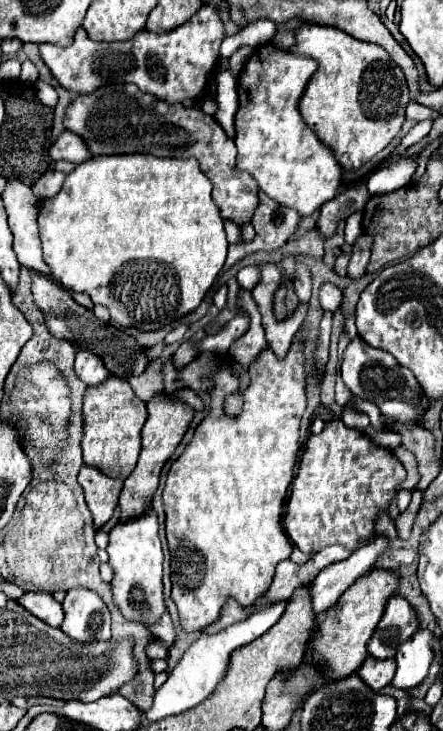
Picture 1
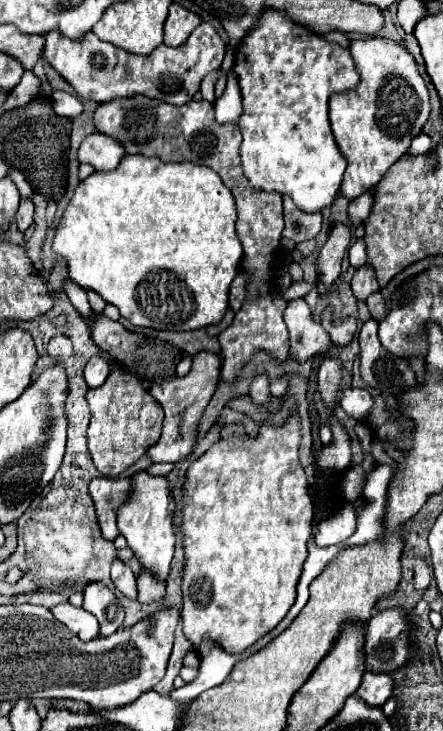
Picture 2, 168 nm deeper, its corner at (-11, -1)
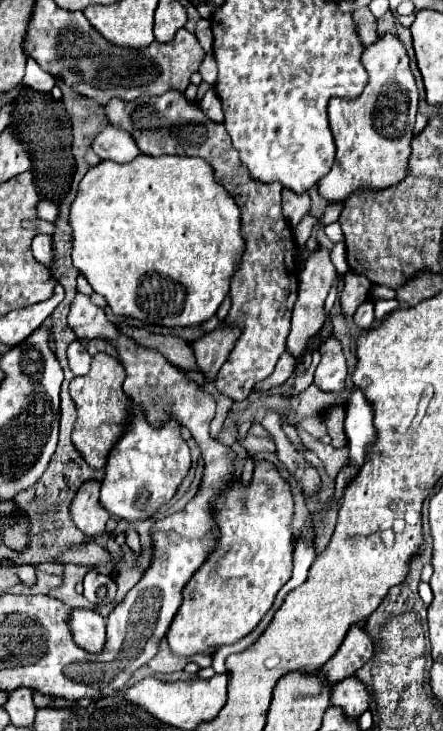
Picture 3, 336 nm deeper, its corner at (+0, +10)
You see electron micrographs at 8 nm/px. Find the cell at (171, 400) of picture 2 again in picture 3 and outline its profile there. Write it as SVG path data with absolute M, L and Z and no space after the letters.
M219 325L215 331L209 335L203 335L193 343L193 351L197 357L197 365L203 369L203 375L207 381L213 381L229 357L237 337L241 335L239 327L229 327L229 325Z

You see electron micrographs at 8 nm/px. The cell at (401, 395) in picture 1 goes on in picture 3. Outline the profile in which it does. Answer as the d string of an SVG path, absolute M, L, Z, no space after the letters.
M371 301L361 303L359 309L355 311L353 319L355 319L355 323L357 323L361 329L369 329L371 323L373 323L373 303L371 303Z

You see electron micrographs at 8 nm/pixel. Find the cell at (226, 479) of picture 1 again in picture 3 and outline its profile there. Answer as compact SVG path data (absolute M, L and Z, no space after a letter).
M259 461L253 479L247 487L239 481L217 501L217 525L221 529L219 543L203 567L191 577L183 589L183 603L167 631L167 643L177 657L191 657L195 653L211 653L223 645L233 645L245 635L249 635L263 615L271 609L277 591L291 577L293 567L293 495L289 483L279 475L279 471L267 463Z

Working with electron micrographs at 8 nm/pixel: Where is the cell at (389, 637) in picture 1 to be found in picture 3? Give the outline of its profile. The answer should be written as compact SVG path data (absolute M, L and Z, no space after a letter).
M355 625L347 633L339 651L319 669L321 679L335 685L337 681L343 681L355 675L355 671L363 667L371 657L373 657L373 641L365 633L365 629Z

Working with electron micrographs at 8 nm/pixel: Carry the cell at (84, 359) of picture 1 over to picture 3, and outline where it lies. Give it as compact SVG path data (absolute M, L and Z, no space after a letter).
M73 341L67 347L67 361L69 361L69 369L73 371L73 375L87 375L89 373L91 355L87 353L87 349L83 347L81 341Z

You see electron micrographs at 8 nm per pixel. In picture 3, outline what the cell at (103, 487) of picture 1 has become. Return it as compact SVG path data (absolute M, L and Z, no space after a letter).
M83 483L71 501L71 519L85 537L97 537L105 533L109 513L99 503L99 483Z

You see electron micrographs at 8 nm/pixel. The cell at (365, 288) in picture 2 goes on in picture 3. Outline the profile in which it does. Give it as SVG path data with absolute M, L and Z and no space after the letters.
M347 273L345 285L341 291L341 313L345 317L351 317L357 311L357 307L369 299L369 289L371 289L371 283L367 277Z

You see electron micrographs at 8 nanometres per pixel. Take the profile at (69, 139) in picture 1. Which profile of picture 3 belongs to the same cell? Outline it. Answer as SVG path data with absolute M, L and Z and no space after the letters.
M113 125L105 127L97 135L97 139L93 143L93 151L101 159L113 159L117 163L127 163L127 161L135 159L137 155L141 155L141 149L137 147L135 139L127 131L113 127Z

